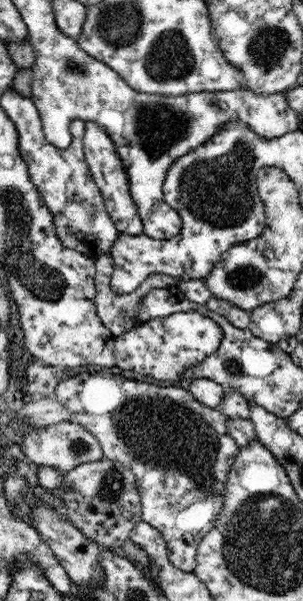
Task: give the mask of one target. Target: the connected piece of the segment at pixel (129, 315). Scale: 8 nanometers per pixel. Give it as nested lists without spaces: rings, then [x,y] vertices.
[[[110,253],[101,254],[101,256],[97,257],[95,259],[95,266],[96,274],[94,278],[94,301],[96,304],[96,309],[101,322],[104,323],[105,328],[109,330],[109,332],[113,334],[115,338],[129,332],[130,330],[133,330],[136,327],[137,304],[141,302],[141,298],[143,298],[143,296],[149,294],[149,291],[153,289],[165,288],[174,285],[179,286],[181,283],[179,279],[167,275],[153,273],[139,285],[139,288],[133,290],[133,292],[129,292],[129,294],[117,294],[116,291],[112,290],[112,286],[109,283],[114,271],[114,262]]]

